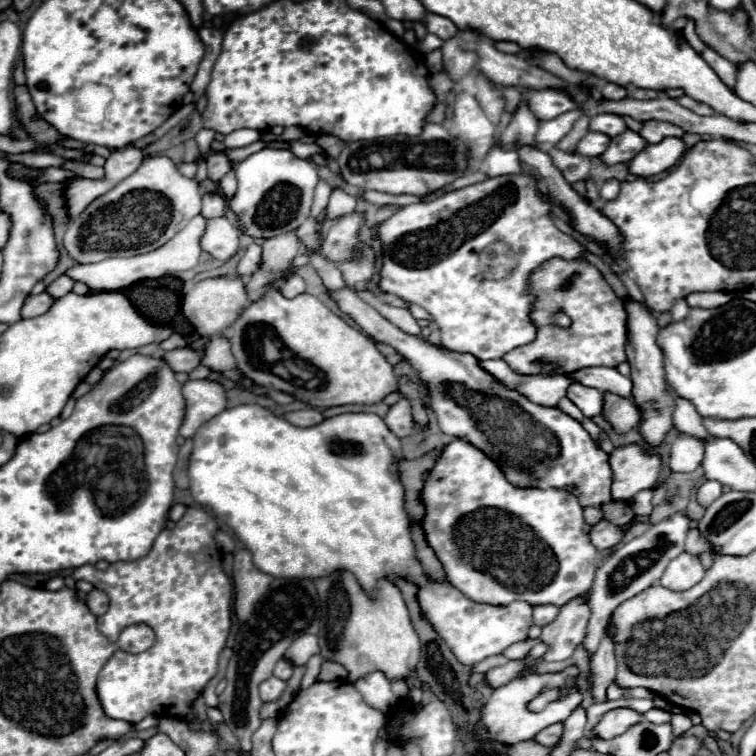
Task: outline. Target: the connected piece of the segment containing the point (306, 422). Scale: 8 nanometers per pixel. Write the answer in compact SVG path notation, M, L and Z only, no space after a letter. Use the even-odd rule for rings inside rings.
M303 409L303 411L291 411L291 413L285 413L285 419L293 425L299 425L299 427L313 427L313 425L319 425L321 421L325 421L323 413L317 411L317 409Z

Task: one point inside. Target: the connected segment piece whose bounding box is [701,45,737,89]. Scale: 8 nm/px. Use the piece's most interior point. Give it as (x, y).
(725, 69)

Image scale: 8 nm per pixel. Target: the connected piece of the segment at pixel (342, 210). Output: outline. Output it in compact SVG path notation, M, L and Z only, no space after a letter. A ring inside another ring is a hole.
M333 189L331 199L329 199L329 205L327 205L327 217L329 219L335 219L335 217L341 217L341 215L353 213L355 207L357 207L357 199L355 197L347 195L341 189Z

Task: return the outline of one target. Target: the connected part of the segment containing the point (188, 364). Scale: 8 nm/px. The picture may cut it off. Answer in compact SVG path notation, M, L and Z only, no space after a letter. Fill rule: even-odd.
M191 347L173 349L169 353L163 353L163 359L169 363L169 367L173 371L185 371L185 373L191 373L195 367L199 367L201 365L201 357L203 357L203 349L195 351Z

